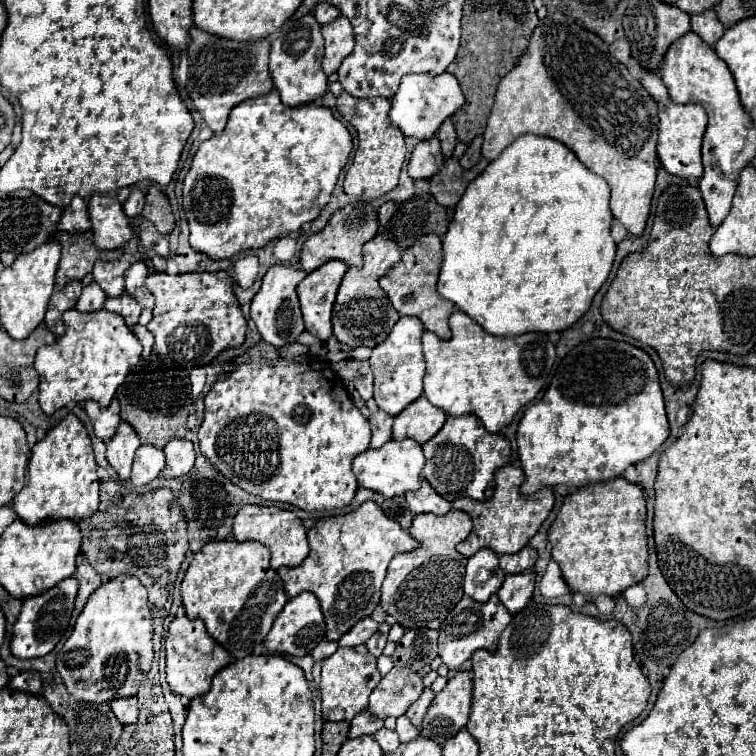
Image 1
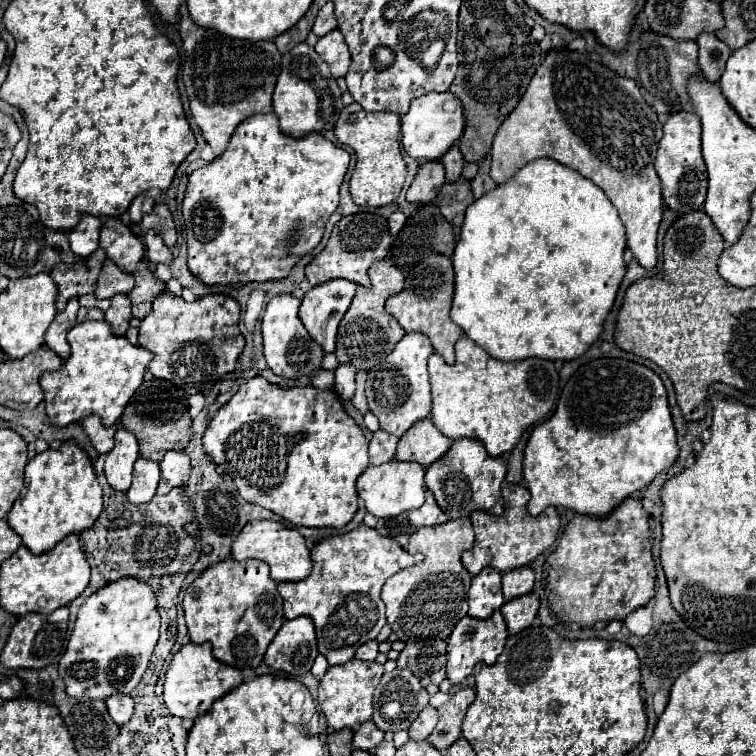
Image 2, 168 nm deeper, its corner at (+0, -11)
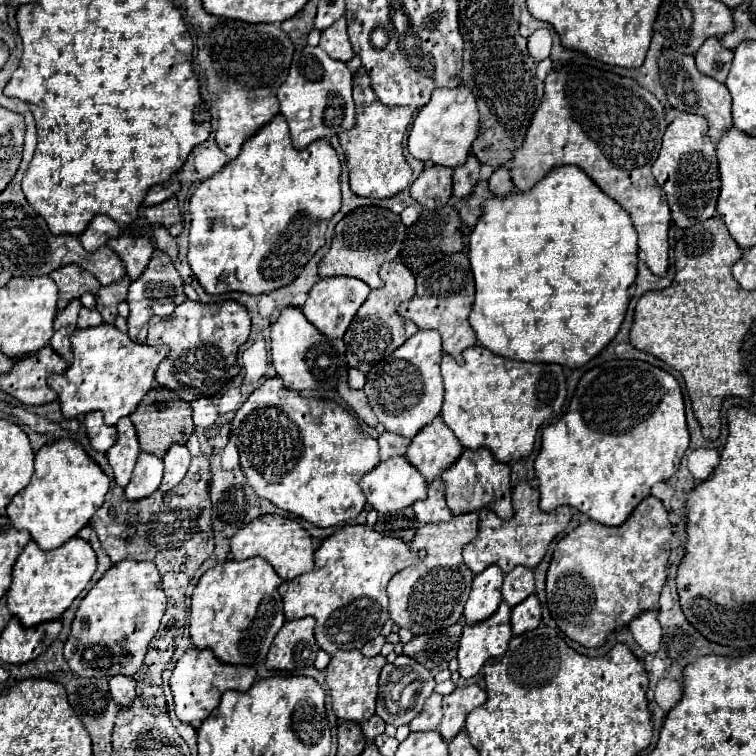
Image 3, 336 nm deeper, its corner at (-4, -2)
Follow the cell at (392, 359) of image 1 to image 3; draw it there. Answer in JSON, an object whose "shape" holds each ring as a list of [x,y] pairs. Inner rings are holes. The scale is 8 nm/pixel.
{"shape":[[[418,330],[386,360],[380,360],[366,376],[364,392],[376,418],[388,432],[412,438],[422,426],[432,422],[442,408],[444,386],[440,376],[442,344],[438,330]]]}

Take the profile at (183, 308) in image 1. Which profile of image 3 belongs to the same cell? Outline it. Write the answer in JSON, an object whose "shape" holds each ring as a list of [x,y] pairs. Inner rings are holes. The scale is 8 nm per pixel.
{"shape":[[[186,298],[176,306],[172,316],[160,318],[152,316],[148,322],[148,340],[146,344],[168,344],[170,354],[160,362],[156,370],[156,382],[170,390],[176,390],[180,398],[192,402],[200,396],[218,394],[228,380],[232,380],[240,366],[236,364],[238,348],[248,340],[250,334],[250,316],[248,310],[234,302],[216,302],[204,304]]]}

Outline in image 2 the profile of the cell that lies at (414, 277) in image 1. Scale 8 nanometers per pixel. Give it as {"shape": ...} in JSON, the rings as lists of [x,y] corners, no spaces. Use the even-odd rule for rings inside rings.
{"shape":[[[430,255],[426,261],[418,263],[412,273],[406,277],[406,285],[402,293],[390,297],[386,301],[386,311],[406,329],[406,331],[418,331],[424,333],[438,355],[444,357],[446,363],[454,363],[454,345],[464,335],[458,325],[450,319],[450,307],[452,307],[452,295],[454,295],[454,271],[452,271],[452,259],[446,255]]]}

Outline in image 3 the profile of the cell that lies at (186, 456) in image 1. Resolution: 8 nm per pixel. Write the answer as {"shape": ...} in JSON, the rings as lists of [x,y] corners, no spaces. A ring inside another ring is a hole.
{"shape":[[[172,444],[162,460],[164,460],[164,478],[162,478],[160,490],[168,492],[176,484],[180,484],[180,480],[184,478],[186,470],[190,466],[190,452],[182,444]]]}

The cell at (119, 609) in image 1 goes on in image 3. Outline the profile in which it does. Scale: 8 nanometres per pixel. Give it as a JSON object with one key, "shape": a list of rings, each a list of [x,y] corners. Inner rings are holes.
{"shape":[[[126,560],[120,564],[114,564],[96,582],[96,586],[82,598],[82,602],[76,610],[76,618],[72,622],[70,636],[64,644],[66,662],[70,664],[74,674],[84,676],[84,678],[112,678],[118,674],[132,678],[140,670],[148,644],[160,628],[164,610],[166,610],[166,596],[162,590],[162,578],[158,574],[158,568],[152,562]]]}

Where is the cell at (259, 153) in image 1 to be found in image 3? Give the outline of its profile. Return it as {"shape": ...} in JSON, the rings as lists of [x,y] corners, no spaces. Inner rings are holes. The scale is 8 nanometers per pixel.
{"shape":[[[276,114],[272,122],[264,124],[244,142],[240,154],[234,160],[230,160],[214,176],[198,182],[194,194],[190,196],[192,228],[188,262],[200,286],[208,294],[222,294],[232,290],[268,294],[290,284],[314,256],[314,252],[324,246],[328,220],[342,206],[340,174],[340,156],[328,140],[316,140],[304,150],[296,150],[292,146],[284,116]]]}

